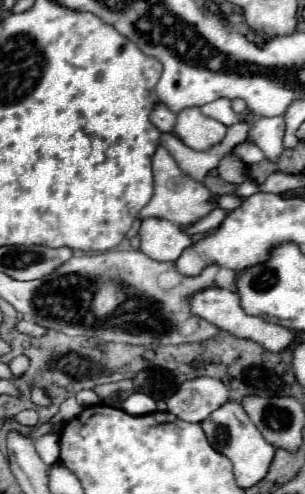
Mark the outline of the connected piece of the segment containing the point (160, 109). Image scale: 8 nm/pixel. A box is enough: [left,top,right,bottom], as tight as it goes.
[150,103,176,133]

